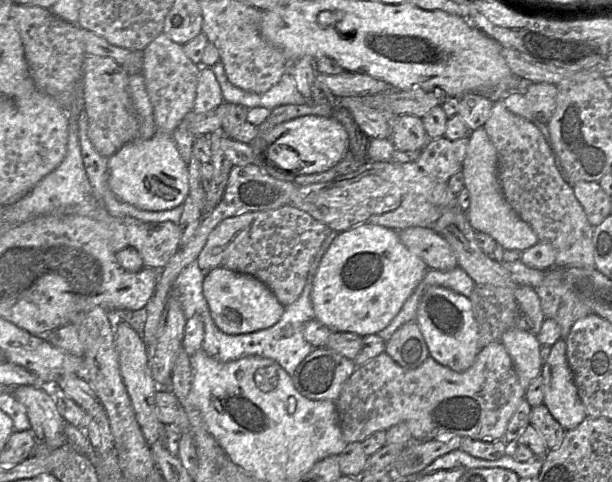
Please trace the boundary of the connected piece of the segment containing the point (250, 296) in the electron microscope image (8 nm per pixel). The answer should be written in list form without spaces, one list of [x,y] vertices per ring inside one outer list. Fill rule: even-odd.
[[[214,268],[205,274],[203,295],[216,326],[228,335],[269,328],[280,320],[285,309],[270,288],[259,279],[226,268]]]

